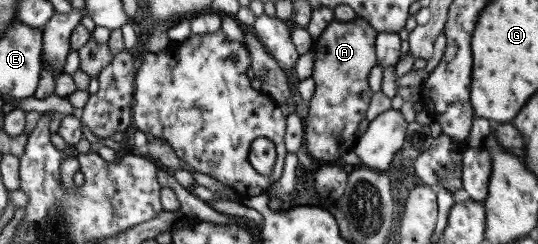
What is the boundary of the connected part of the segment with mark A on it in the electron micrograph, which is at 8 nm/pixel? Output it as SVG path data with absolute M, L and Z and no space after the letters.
M356 16L351 21L338 22L332 19L318 39L314 40L313 71L310 78L314 81L314 92L308 101L307 116L303 119L304 145L309 156L321 164L335 163L338 158L352 151L357 138L357 125L364 118L372 91L368 86L369 70L377 63L374 39L378 35L363 18Z

